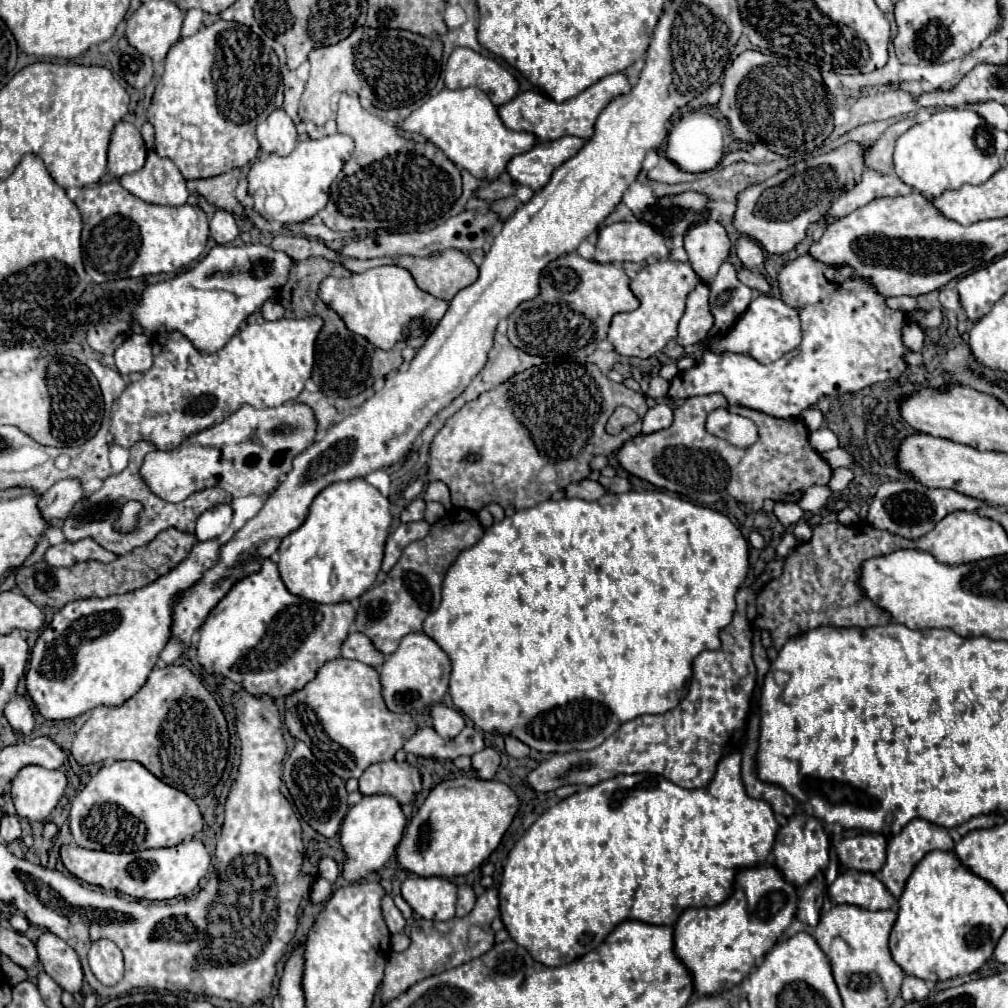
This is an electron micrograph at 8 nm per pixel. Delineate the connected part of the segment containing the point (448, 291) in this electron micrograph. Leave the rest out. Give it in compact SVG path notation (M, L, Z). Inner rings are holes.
M447 249L443 253L435 253L435 255L429 255L429 257L423 257L423 259L417 259L417 257L411 257L411 255L395 257L395 259L383 257L383 259L375 259L375 261L373 259L367 259L367 261L361 261L361 259L341 259L341 265L345 269L349 269L351 273L361 273L361 271L365 271L369 267L387 265L387 263L409 269L413 279L415 279L415 283L423 291L427 291L427 293L431 293L431 295L435 295L437 299L443 299L443 301L451 301L453 295L457 295L457 291L461 291L463 287L471 285L477 279L477 275L479 275L477 265L467 255L463 255L459 249Z

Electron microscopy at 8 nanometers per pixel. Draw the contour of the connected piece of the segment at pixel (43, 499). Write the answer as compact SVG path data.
M63 479L39 495L37 509L45 521L65 519L65 515L73 509L73 503L77 503L81 497L81 483L77 479Z

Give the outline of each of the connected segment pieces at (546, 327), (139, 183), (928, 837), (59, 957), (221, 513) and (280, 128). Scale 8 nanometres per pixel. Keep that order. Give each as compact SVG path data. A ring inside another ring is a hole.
M567 253L555 261L551 261L541 273L541 293L531 299L523 301L511 315L509 315L509 341L529 355L549 355L549 353L567 353L587 347L589 343L599 343L607 337L607 329L611 317L625 311L635 311L639 307L637 297L629 289L629 277L621 265L609 263L601 265L591 259L583 259L577 253Z
M155 151L147 153L145 165L133 173L133 175L123 175L119 183L135 197L143 199L145 203L155 203L155 205L185 205L189 191L185 187L185 179L177 165L169 159L161 159ZM153 169L161 169L165 179L163 183L155 183L153 179Z
M913 819L913 821L909 821L899 835L895 835L895 837L889 839L889 845L887 845L887 863L881 869L881 881L893 893L893 897L899 897L903 893L905 881L911 875L913 867L929 851L937 851L937 849L939 851L953 851L953 839L951 839L951 835L949 835L947 829L937 827L935 823L929 823L925 819Z
M49 931L35 941L35 947L45 973L55 979L63 991L79 993L83 987L83 969L77 953Z
M221 505L221 507L213 507L209 511L205 511L205 515L201 515L197 519L197 529L195 529L195 537L199 541L209 541L209 539L217 539L219 535L223 535L231 523L233 511L229 505Z
M283 109L273 111L267 121L257 125L257 141L265 153L289 155L297 145L297 131Z

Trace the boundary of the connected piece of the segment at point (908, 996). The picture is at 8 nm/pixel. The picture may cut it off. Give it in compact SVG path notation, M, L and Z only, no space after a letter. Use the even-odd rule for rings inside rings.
M907 975L903 979L903 985L901 985L901 997L905 1001L921 1001L929 995L929 987L923 979L917 979L917 977L911 977Z

